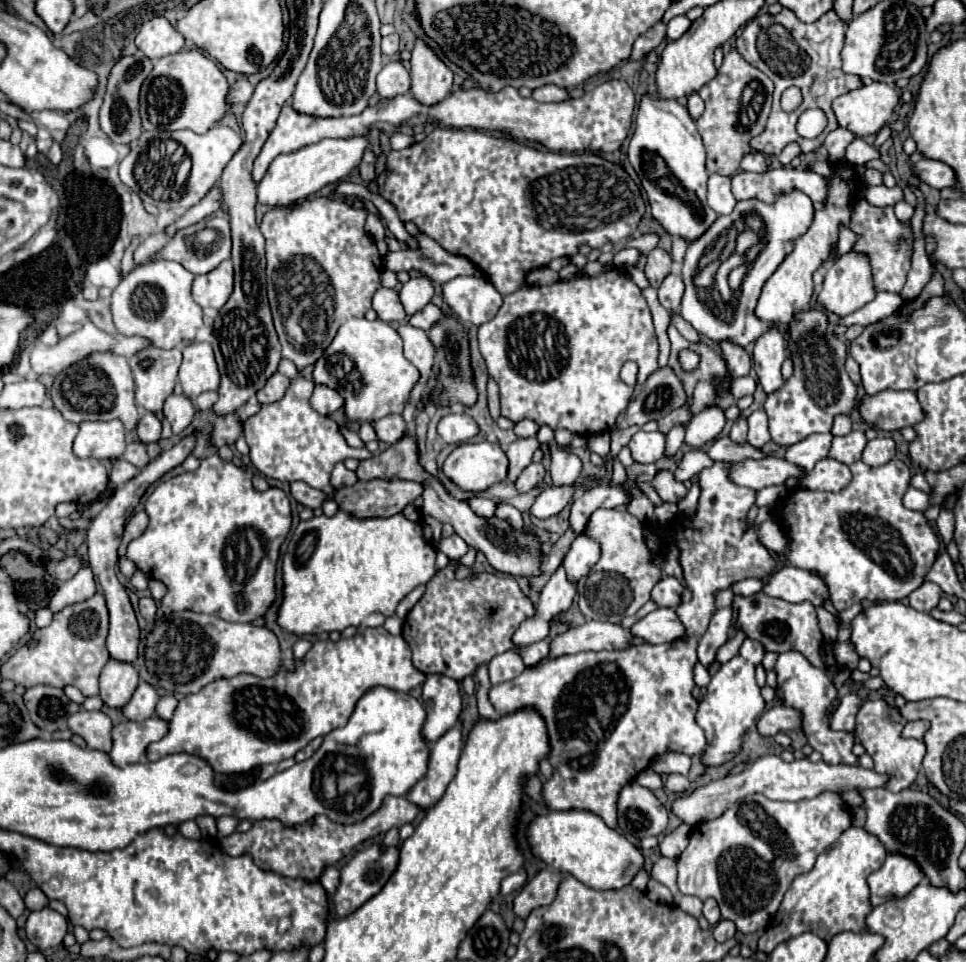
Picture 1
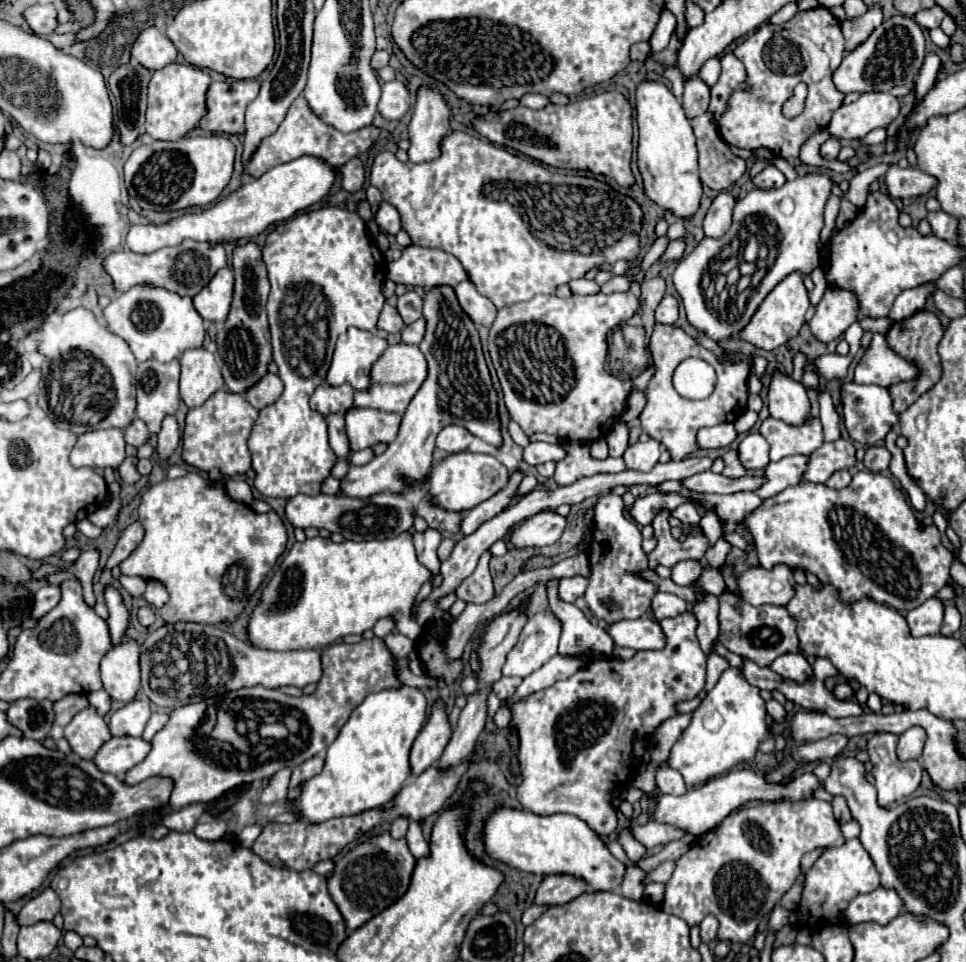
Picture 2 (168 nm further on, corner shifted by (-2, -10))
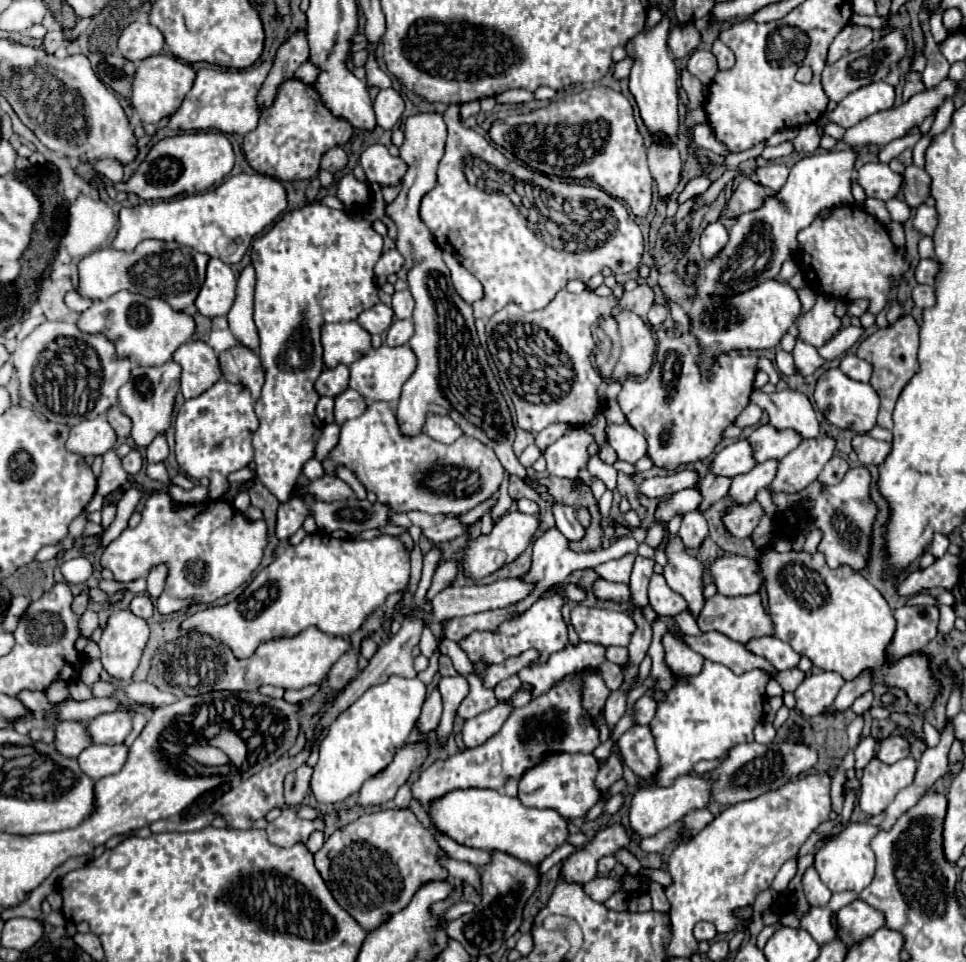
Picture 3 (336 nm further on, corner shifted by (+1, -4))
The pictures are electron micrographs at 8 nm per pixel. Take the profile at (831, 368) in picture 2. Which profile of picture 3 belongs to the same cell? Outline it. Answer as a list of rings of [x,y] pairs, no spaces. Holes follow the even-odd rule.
[[[796,340],[796,346],[794,346],[792,356],[794,356],[794,362],[796,362],[798,374],[802,374],[802,376],[814,374],[814,370],[820,368],[826,362],[812,344],[806,344],[802,340]]]

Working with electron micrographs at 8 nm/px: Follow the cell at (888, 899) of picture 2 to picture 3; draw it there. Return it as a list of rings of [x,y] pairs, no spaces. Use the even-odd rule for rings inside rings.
[[[854,900],[838,912],[838,926],[840,926],[838,934],[848,946],[856,940],[864,940],[866,936],[874,934],[884,924],[886,924],[884,912],[876,910],[864,900]]]

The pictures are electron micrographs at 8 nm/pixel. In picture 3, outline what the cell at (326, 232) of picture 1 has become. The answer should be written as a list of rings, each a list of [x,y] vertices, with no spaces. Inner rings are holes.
[[[308,204],[304,208],[296,208],[288,214],[284,214],[262,238],[258,238],[254,244],[252,244],[252,264],[254,264],[254,270],[256,270],[256,294],[254,294],[254,324],[258,328],[258,334],[260,334],[260,360],[262,360],[262,366],[264,366],[264,372],[266,372],[266,382],[264,382],[264,388],[262,388],[262,396],[260,400],[254,404],[254,410],[256,410],[256,416],[258,416],[258,430],[254,432],[252,436],[252,446],[254,446],[254,462],[256,462],[256,476],[258,480],[280,500],[280,502],[286,502],[294,488],[298,486],[300,482],[300,476],[302,476],[302,468],[304,464],[314,458],[314,448],[316,448],[316,442],[318,438],[322,436],[322,422],[318,420],[316,416],[316,404],[318,404],[318,394],[314,390],[314,382],[316,378],[322,374],[324,370],[324,360],[322,360],[322,340],[320,340],[320,334],[322,334],[322,326],[328,324],[328,322],[348,322],[348,320],[356,320],[364,310],[370,310],[376,302],[378,302],[378,286],[376,286],[376,278],[374,278],[374,266],[378,262],[382,254],[382,236],[376,234],[372,230],[372,224],[364,218],[356,220],[352,216],[348,216],[344,210],[334,210],[334,208],[328,208],[324,204]]]

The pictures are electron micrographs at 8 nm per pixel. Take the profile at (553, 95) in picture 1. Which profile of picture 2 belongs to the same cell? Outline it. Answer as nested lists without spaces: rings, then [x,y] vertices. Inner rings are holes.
[[[527,94],[527,96],[519,98],[519,104],[527,106],[527,108],[543,108],[543,106],[549,104],[549,98],[547,96],[539,96],[539,94]]]

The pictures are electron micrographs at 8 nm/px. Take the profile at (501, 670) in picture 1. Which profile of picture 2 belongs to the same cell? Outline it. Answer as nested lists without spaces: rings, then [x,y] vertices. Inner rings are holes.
[[[503,676],[499,682],[495,682],[493,692],[497,694],[497,698],[501,702],[505,702],[509,696],[515,694],[515,690],[517,690],[519,684],[521,684],[521,678],[507,678],[507,676]]]

